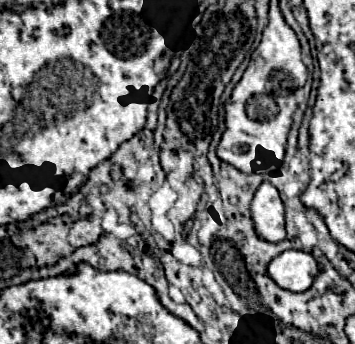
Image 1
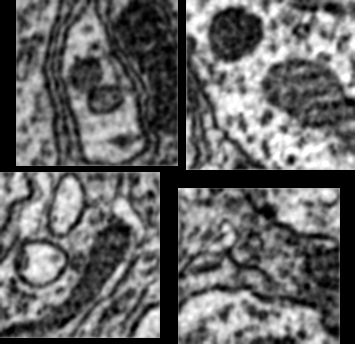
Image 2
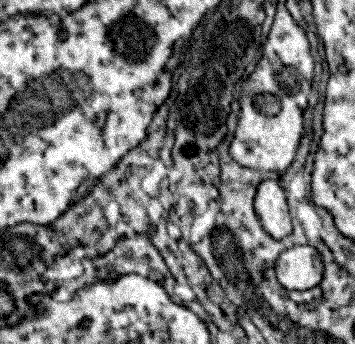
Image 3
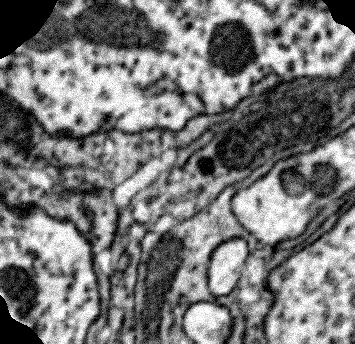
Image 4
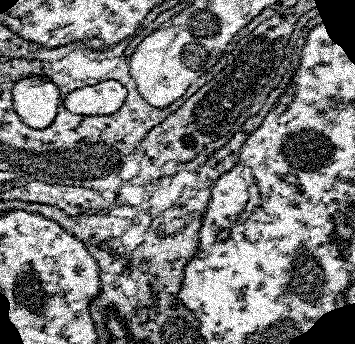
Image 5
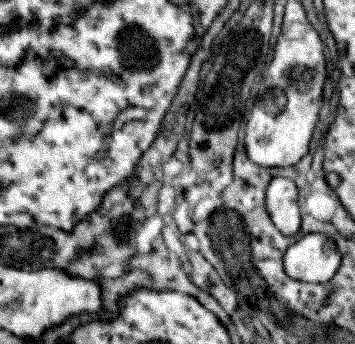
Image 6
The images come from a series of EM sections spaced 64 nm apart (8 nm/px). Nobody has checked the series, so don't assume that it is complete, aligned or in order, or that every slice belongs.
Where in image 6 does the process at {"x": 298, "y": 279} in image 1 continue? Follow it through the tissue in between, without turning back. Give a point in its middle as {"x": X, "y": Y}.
{"x": 315, "y": 259}

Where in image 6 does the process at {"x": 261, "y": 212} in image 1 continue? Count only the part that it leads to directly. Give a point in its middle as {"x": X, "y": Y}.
{"x": 282, "y": 197}

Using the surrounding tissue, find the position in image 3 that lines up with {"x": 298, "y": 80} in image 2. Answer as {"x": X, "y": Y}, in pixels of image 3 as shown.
{"x": 64, "y": 83}

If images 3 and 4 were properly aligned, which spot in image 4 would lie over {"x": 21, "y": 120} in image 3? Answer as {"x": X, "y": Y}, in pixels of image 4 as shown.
{"x": 96, "y": 29}

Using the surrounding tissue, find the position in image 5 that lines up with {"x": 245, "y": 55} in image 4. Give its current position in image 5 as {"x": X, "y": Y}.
{"x": 306, "y": 135}

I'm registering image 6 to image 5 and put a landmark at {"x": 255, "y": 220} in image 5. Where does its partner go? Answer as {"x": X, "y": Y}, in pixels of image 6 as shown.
{"x": 98, "y": 126}

